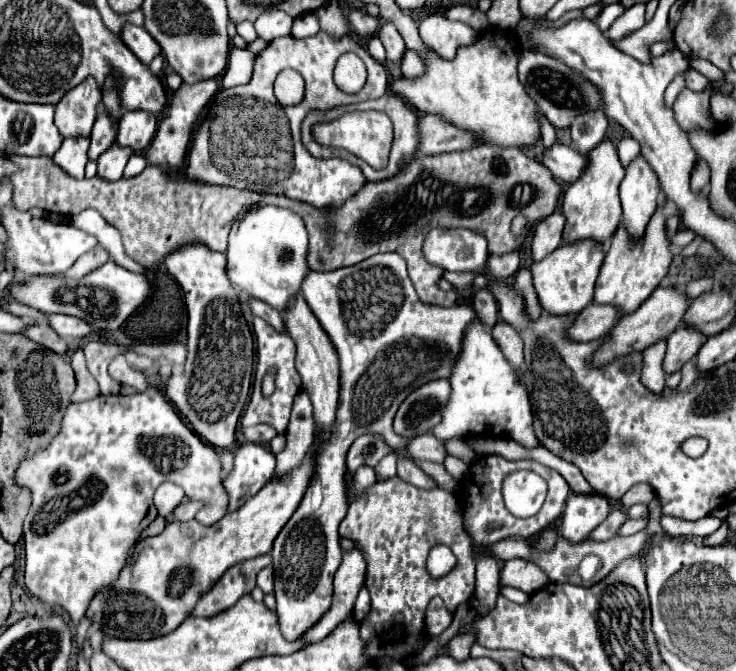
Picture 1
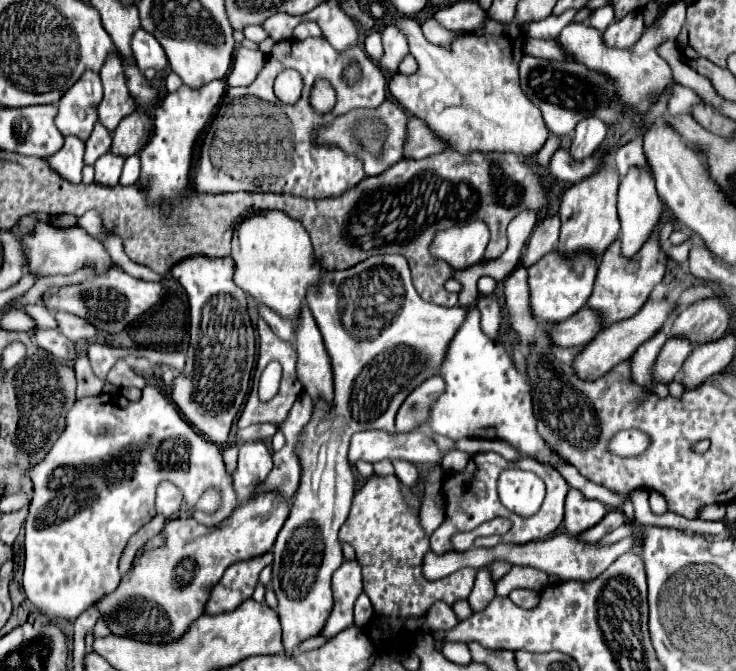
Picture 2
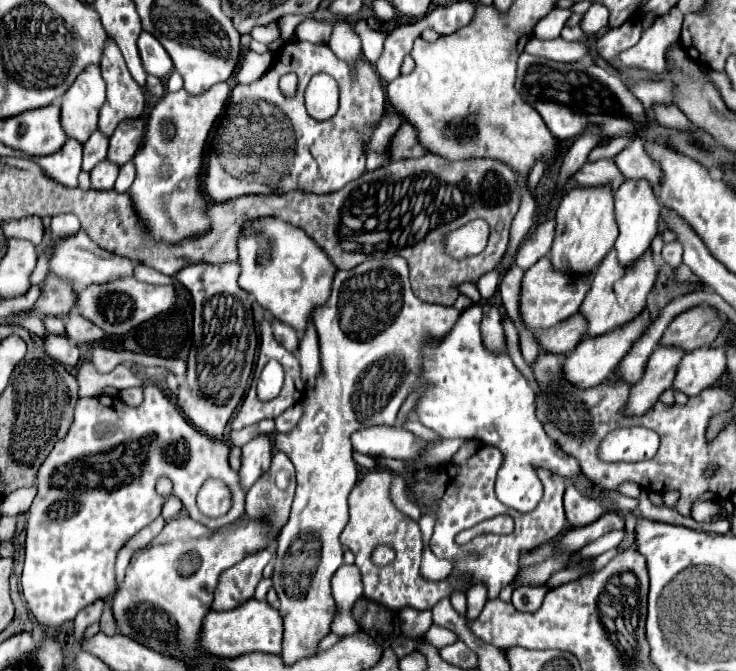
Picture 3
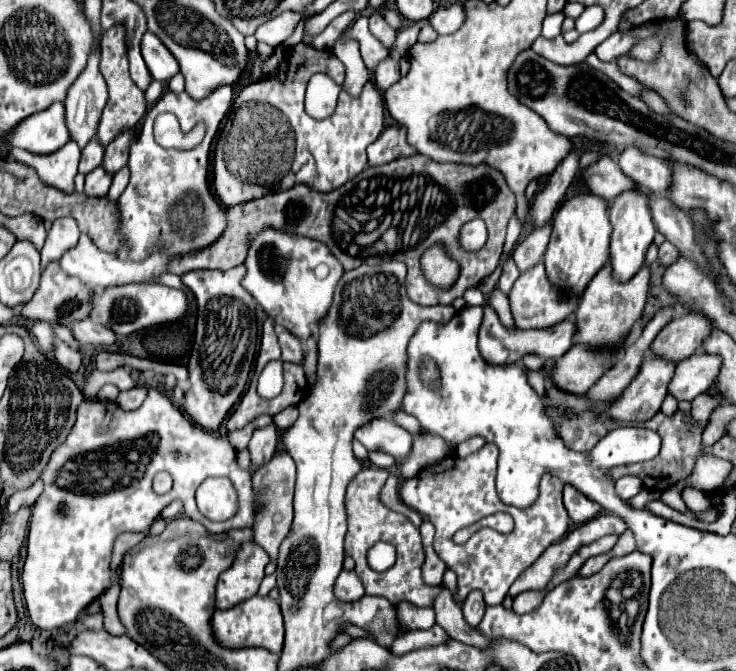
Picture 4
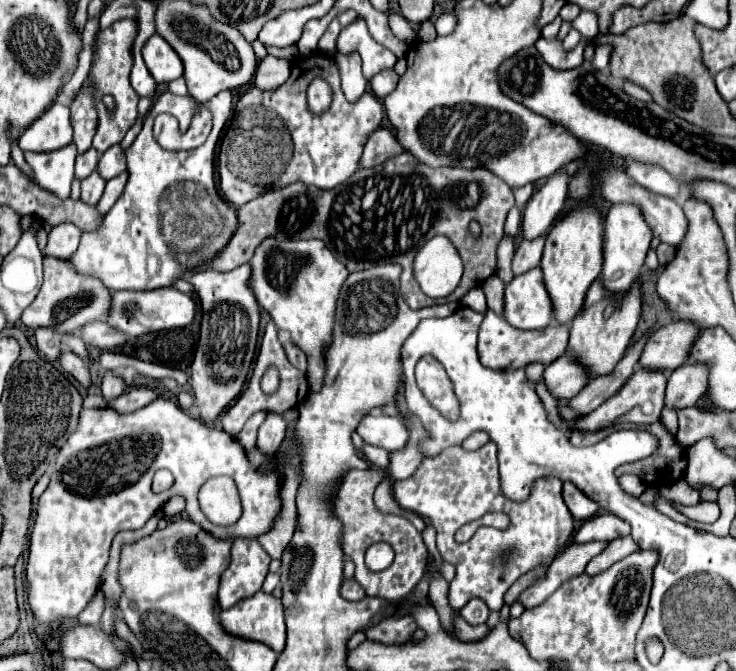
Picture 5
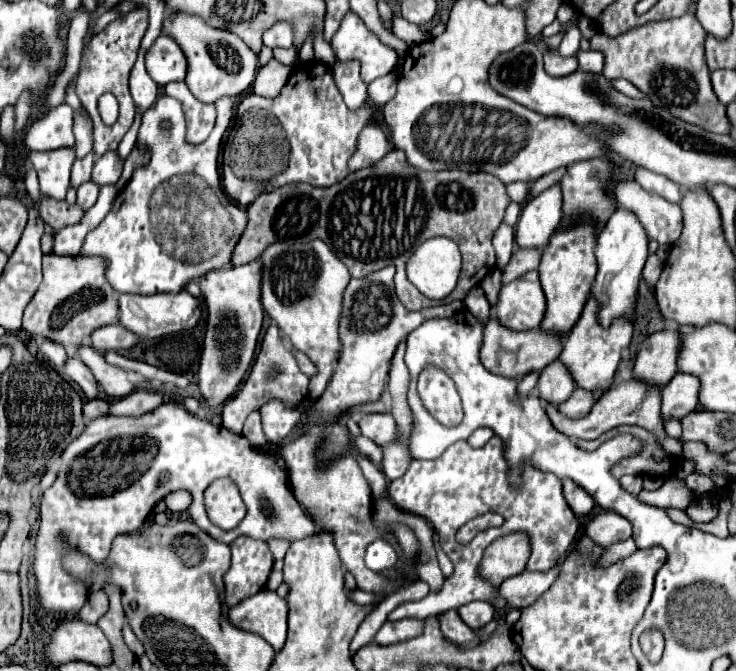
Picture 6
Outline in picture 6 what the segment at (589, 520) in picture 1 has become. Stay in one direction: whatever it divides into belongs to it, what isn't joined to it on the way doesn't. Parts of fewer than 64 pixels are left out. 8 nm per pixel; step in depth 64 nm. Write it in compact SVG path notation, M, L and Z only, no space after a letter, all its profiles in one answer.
M562 480L562 484L564 484L564 498L568 506L576 512L576 516L584 516L594 508L594 500L592 496L588 496L588 492L584 492L584 488L580 488L572 480Z

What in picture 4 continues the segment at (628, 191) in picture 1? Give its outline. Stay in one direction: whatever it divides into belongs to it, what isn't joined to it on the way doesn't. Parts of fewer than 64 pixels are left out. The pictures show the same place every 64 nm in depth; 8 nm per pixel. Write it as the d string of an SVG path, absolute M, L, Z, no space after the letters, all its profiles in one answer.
M624 192L622 196L618 196L610 208L608 208L608 216L610 216L610 224L612 224L612 240L610 240L610 268L612 268L612 276L618 282L628 282L642 266L644 266L644 256L648 246L654 240L656 228L652 224L650 218L650 208L648 208L648 198L640 192Z

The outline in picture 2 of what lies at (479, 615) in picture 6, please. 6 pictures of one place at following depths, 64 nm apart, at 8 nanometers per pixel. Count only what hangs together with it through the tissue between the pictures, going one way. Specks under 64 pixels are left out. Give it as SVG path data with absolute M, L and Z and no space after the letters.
M482 568L482 570L476 574L474 588L472 588L470 596L468 596L468 602L470 602L472 612L480 612L482 608L486 608L488 602L490 602L494 596L496 596L496 594L494 594L494 582L490 580L488 570Z

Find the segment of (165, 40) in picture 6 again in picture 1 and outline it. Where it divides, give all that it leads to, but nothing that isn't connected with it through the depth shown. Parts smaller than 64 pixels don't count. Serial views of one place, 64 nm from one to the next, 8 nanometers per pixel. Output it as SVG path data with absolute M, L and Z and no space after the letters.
M126 24L122 30L122 40L124 44L136 54L136 58L140 62L144 62L146 66L162 52L160 46L156 44L156 40L144 30L144 28L136 28L132 24Z

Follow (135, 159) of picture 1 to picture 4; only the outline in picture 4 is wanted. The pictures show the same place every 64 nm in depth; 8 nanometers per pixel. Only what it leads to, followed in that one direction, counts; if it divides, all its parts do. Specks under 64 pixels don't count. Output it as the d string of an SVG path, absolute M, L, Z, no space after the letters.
M122 168L120 172L116 172L114 178L112 178L112 186L110 186L106 198L108 198L108 200L118 200L120 194L124 192L128 180L130 180L130 172L128 172L128 168Z

